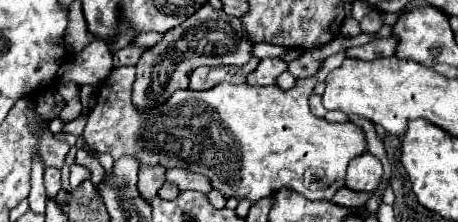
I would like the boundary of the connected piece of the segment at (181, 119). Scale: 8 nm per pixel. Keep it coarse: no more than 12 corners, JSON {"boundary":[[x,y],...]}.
{"boundary":[[346,51],[288,91],[180,89],[130,101],[106,79],[84,141],[114,159],[206,175],[252,205],[344,187],[362,127],[308,97]]}

